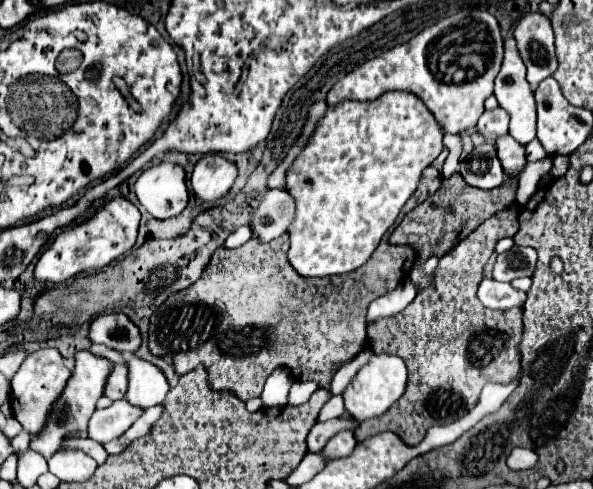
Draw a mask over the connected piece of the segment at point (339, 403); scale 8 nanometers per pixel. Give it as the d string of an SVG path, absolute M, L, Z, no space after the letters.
M337 394L337 396L333 396L333 400L331 402L327 402L325 406L323 406L323 410L319 412L319 422L323 422L323 420L329 420L329 418L337 418L337 416L343 416L345 414L345 400L343 400L343 394Z

